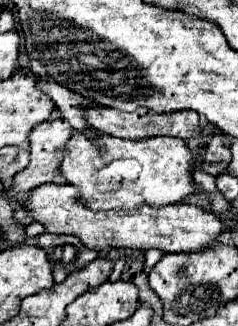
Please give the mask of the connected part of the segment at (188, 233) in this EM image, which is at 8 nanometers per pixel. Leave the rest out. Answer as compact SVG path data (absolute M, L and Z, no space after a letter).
M41 185L31 191L31 197L19 203L19 207L27 209L29 217L37 223L41 223L49 233L67 233L79 237L85 247L105 251L105 249L161 249L165 253L197 253L201 247L209 247L221 233L221 221L213 215L207 213L195 205L179 203L179 205L169 205L169 207L141 207L141 209L131 209L131 211L91 211L81 203L81 193L73 185Z

